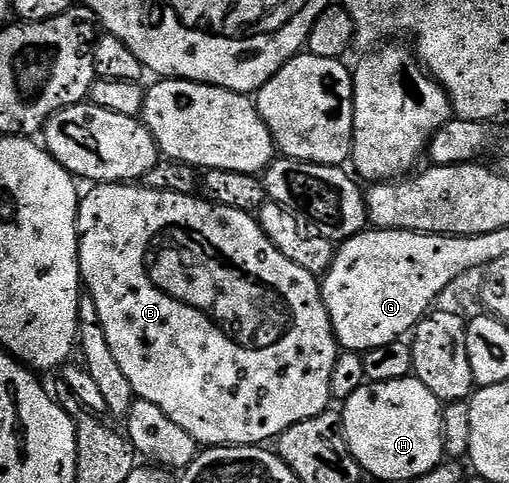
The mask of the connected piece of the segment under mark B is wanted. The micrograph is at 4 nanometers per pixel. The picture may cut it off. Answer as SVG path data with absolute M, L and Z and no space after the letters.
M108 181L106 183L92 184L88 189L91 190L89 190L88 193L86 190L86 192L82 194L79 202L79 275L86 292L93 299L98 309L99 322L105 331L105 337L109 339L109 347L114 353L114 358L119 362L121 371L125 371L125 379L129 379L129 383L133 387L133 391L138 400L153 403L153 407L161 407L161 411L165 411L165 415L169 415L169 419L173 419L173 423L177 423L177 427L185 427L185 431L189 431L189 435L193 435L193 439L198 441L200 446L203 447L218 447L220 445L263 445L264 443L271 443L279 438L282 433L289 431L289 427L293 427L305 419L313 419L317 415L326 413L332 408L331 380L333 379L333 367L341 352L341 346L339 342L335 340L335 332L331 326L331 317L328 315L327 308L323 302L320 278L314 273L305 271L305 267L297 267L297 263L293 263L293 259L285 259L285 255L281 255L279 248L271 242L269 235L265 235L265 231L259 226L258 220L256 220L248 210L216 205L214 201L204 199L199 195L148 189L146 184L143 183Z

